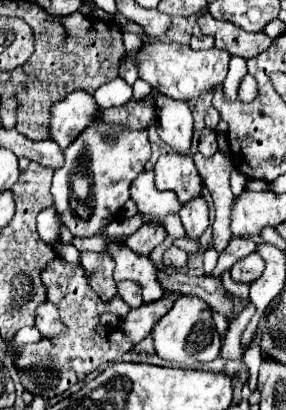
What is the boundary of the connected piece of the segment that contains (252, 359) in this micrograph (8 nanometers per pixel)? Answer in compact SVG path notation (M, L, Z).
M252 346L248 352L244 352L242 362L244 362L244 364L248 366L248 370L252 372L252 378L256 378L258 370L260 370L260 364L262 364L262 358L260 358L260 350L258 350L258 346Z

